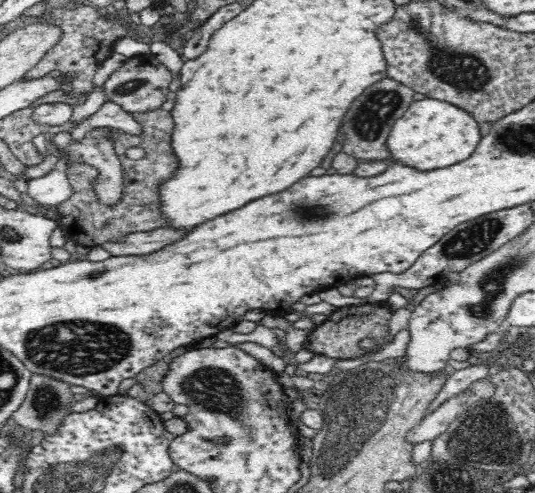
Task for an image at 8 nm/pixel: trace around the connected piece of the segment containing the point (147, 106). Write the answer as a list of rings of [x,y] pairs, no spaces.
[[[129,59],[121,67],[115,70],[106,83],[104,83],[104,95],[106,101],[118,104],[122,110],[128,114],[144,114],[145,112],[154,112],[162,108],[169,93],[169,85],[172,83],[173,75],[164,65],[152,65],[148,61],[136,62]]]

